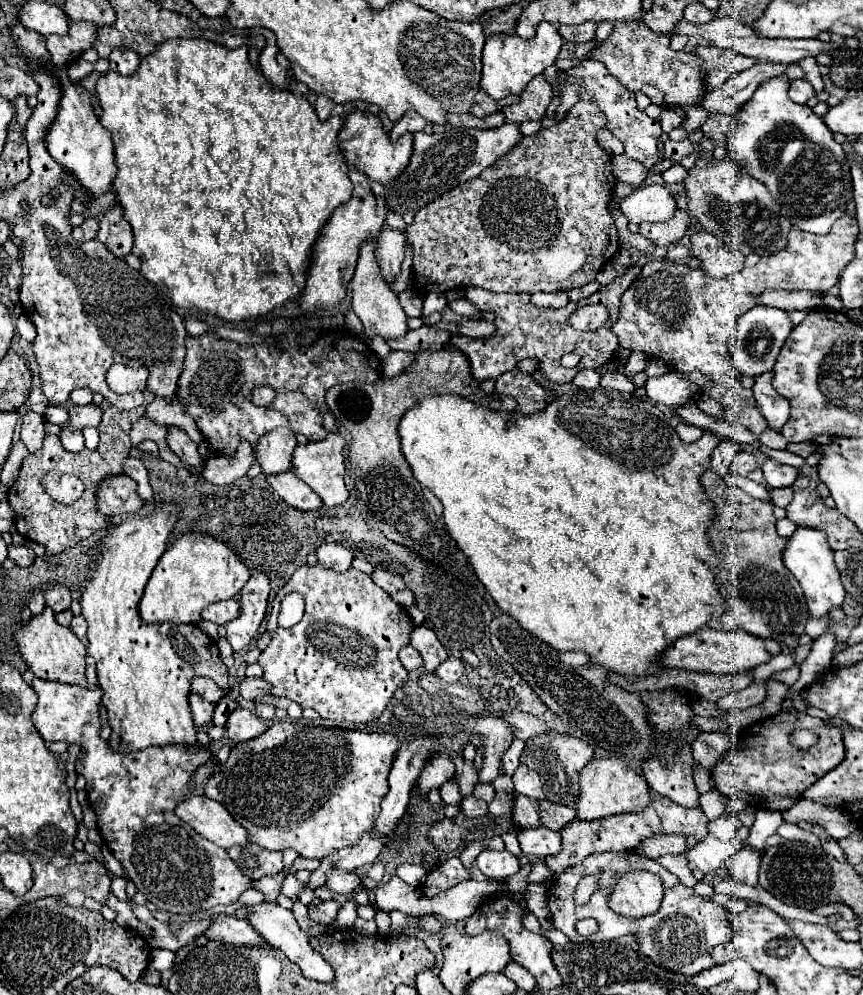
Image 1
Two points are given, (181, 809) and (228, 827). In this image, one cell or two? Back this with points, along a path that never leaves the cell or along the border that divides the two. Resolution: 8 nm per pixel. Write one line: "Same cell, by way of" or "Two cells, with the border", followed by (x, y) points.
Same cell, by way of (206, 817)

